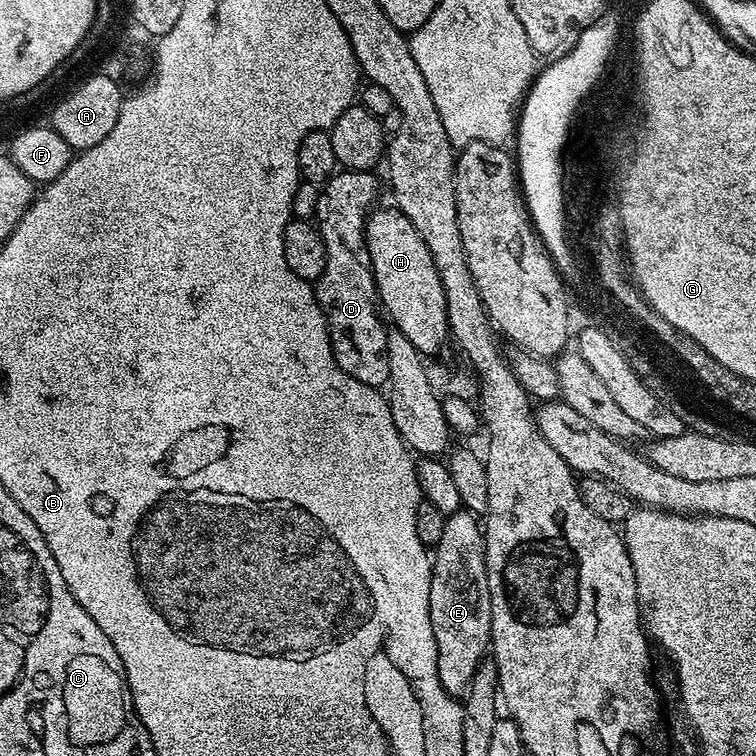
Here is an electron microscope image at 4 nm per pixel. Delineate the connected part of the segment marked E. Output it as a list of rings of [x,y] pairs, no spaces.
[[[461,510],[458,512],[449,512],[446,516],[445,530],[442,532],[442,538],[438,539],[434,545],[434,555],[432,561],[432,577],[430,578],[430,626],[434,630],[434,642],[438,650],[438,670],[440,671],[440,680],[444,683],[444,689],[454,697],[467,693],[468,683],[474,678],[478,666],[486,659],[490,652],[492,643],[492,607],[490,606],[490,586],[488,585],[488,575],[486,574],[486,558],[484,557],[484,530],[477,513]]]

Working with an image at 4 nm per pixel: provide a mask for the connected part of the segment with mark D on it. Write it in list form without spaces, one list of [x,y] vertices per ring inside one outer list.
[[[340,170],[324,181],[322,199],[319,201],[318,227],[326,246],[326,266],[314,282],[316,300],[328,323],[338,366],[346,370],[350,378],[358,378],[358,382],[371,388],[387,385],[390,374],[386,350],[389,329],[384,328],[386,320],[378,303],[370,254],[364,237],[364,221],[368,219],[368,213],[373,211],[377,203],[376,195],[380,192],[376,174],[372,170]]]

